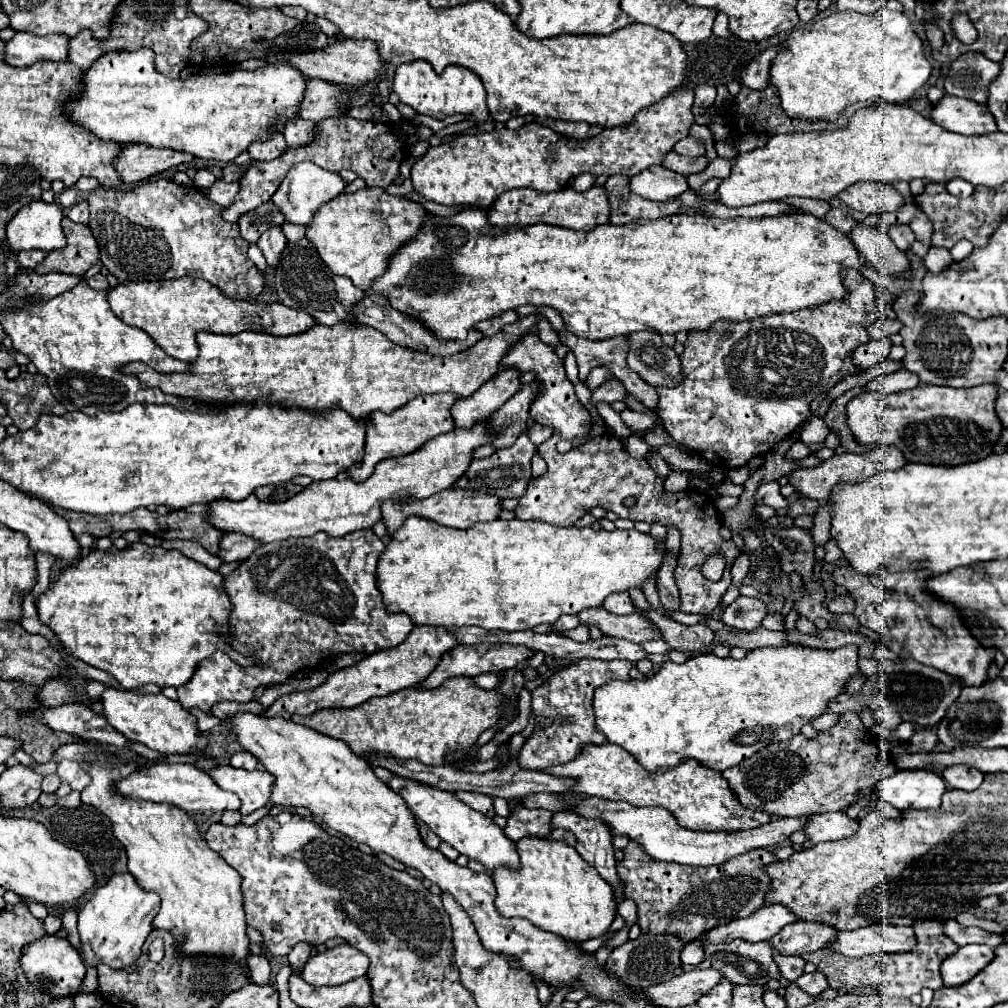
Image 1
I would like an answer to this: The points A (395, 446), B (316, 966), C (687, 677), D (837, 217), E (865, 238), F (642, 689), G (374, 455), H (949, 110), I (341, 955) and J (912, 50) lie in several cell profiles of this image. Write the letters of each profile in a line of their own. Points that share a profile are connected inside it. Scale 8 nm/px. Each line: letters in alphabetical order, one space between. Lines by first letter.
A G
B I
C F
D
E
H
J

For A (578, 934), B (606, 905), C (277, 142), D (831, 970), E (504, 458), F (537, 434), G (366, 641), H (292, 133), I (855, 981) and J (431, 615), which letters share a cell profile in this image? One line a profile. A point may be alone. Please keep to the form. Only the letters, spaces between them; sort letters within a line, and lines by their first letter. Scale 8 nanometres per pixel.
A B
C
D I
E
F
G
H
J

